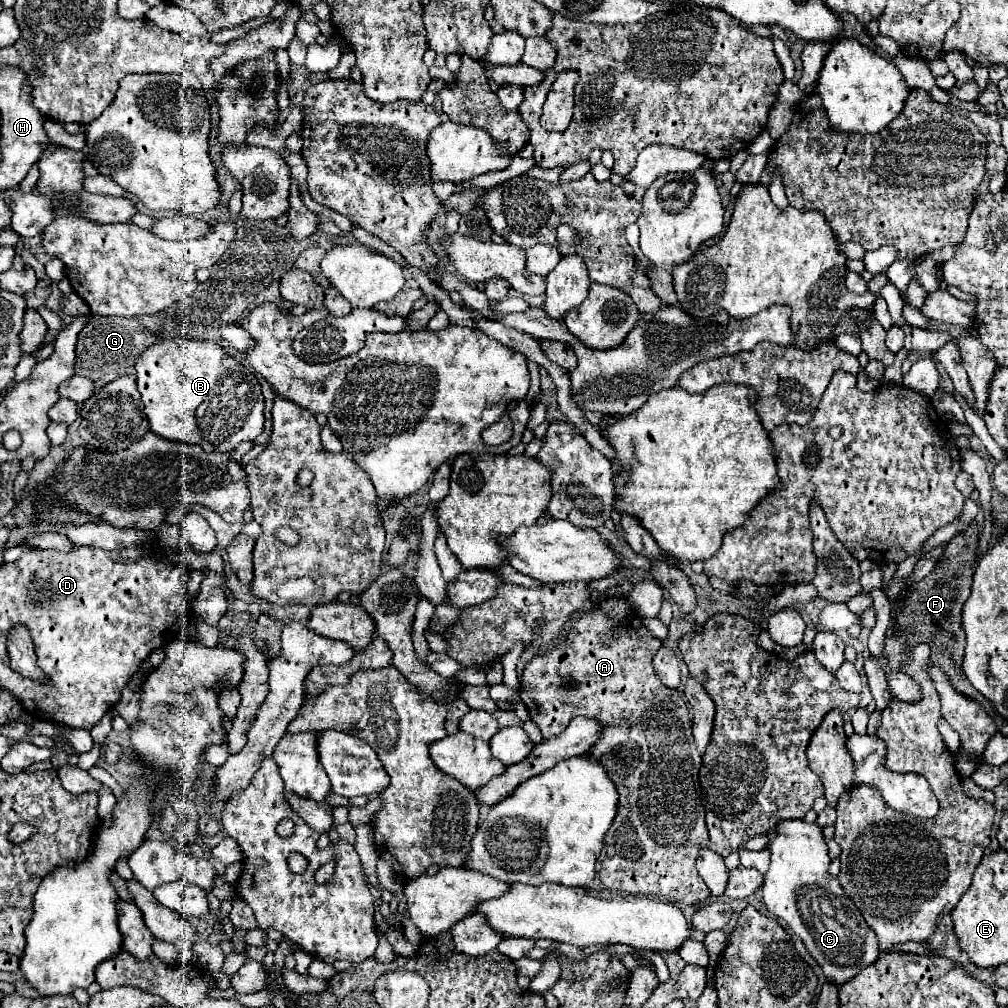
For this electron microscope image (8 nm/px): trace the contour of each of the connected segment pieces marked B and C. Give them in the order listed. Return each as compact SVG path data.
M165 340L147 348L135 362L137 388L145 404L145 414L149 418L149 430L167 438L181 440L187 444L199 444L205 450L227 452L237 448L243 440L255 440L263 432L263 394L261 384L267 382L261 374L249 368L243 354L229 356L215 342L201 340Z
M801 818L779 820L775 838L769 842L769 852L771 866L765 874L763 904L805 942L827 980L841 986L859 970L873 964L879 956L877 936L855 904L845 896L839 880L829 874L831 858L827 854L823 828Z

